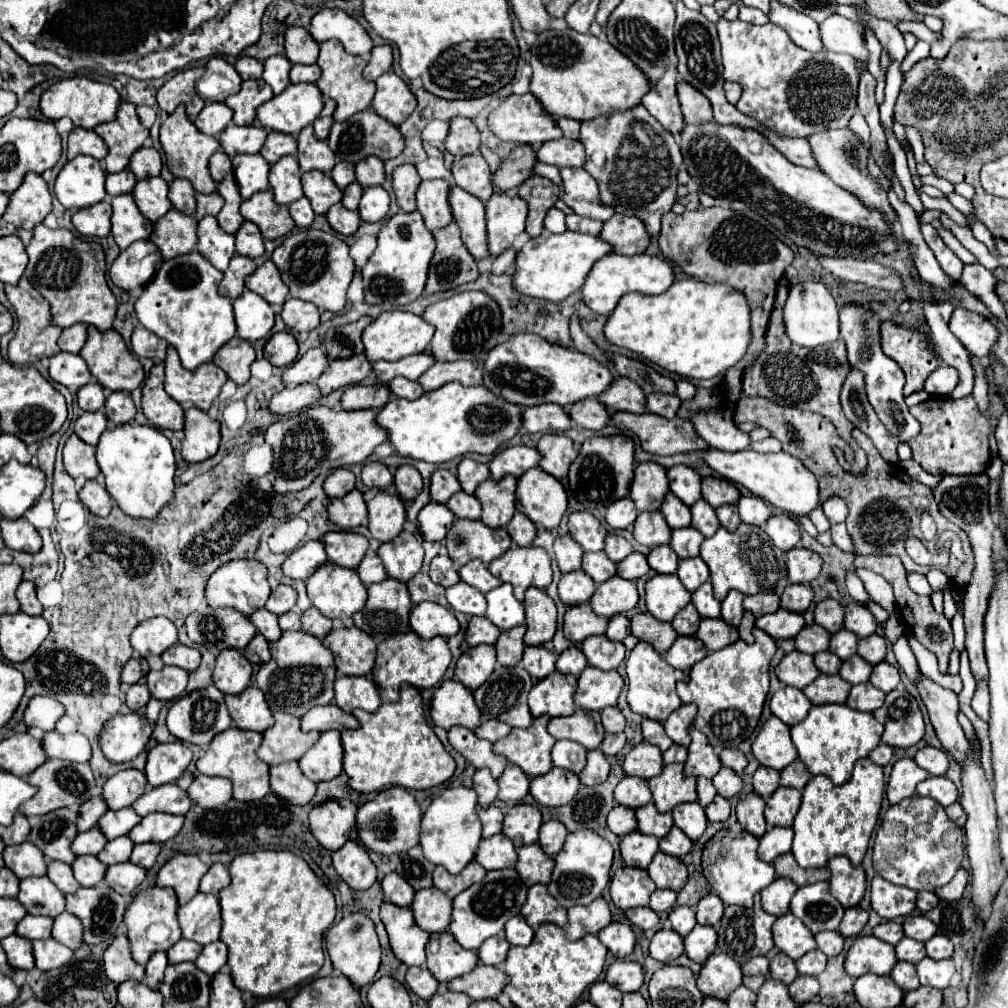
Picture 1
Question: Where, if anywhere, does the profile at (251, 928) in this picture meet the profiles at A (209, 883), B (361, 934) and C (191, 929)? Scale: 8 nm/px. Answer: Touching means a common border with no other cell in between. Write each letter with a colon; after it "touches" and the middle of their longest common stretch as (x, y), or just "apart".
A: touches (230, 879)
B: touches (325, 932)
C: touches (220, 915)

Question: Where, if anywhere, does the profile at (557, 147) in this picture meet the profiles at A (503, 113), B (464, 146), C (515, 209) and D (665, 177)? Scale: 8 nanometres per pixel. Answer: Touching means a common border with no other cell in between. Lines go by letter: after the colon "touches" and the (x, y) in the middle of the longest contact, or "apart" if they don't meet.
A: touches (551, 139)
B: apart
C: apart
D: touches (584, 151)

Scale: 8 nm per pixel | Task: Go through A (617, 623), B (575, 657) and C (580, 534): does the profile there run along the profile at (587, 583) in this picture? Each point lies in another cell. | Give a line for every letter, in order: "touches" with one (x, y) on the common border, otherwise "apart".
A: apart
B: apart
C: apart

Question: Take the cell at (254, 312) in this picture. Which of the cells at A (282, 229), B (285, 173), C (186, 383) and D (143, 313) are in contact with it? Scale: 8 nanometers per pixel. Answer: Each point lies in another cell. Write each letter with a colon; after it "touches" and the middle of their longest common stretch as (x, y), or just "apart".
A: apart
B: apart
C: apart
D: touches (234, 316)

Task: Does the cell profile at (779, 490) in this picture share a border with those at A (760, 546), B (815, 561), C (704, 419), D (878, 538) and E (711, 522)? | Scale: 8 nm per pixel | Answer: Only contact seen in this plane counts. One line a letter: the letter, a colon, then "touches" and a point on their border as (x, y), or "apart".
A: apart
B: apart
C: touches (729, 451)
D: touches (807, 469)
E: apart

